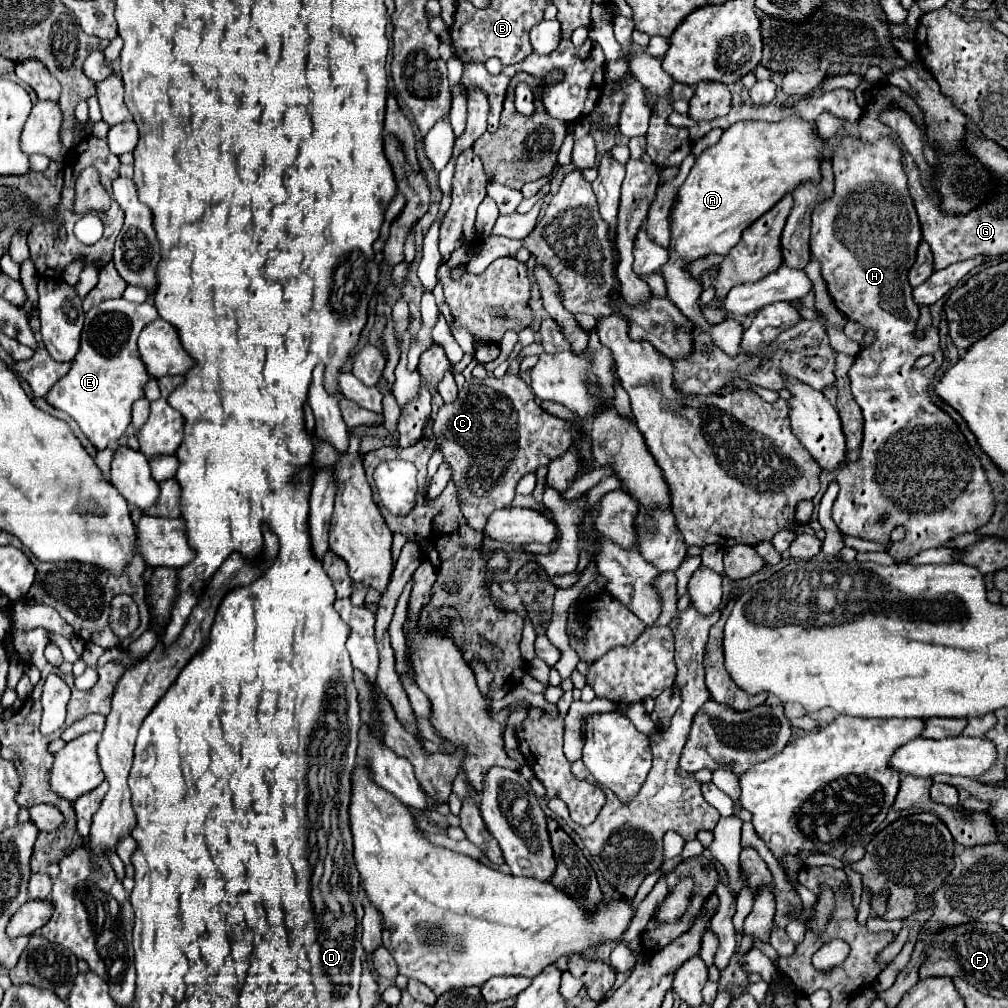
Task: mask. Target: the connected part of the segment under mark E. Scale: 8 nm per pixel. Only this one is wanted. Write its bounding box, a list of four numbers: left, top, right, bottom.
[45,298,159,450]

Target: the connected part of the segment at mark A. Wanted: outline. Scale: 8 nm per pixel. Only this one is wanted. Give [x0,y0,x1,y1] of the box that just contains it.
[661,120,823,356]

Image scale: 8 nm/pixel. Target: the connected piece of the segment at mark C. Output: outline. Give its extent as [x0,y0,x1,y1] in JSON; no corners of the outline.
[433,372,573,532]

